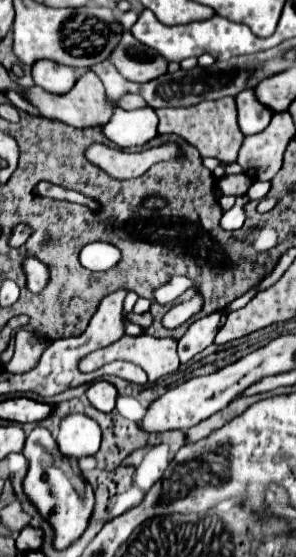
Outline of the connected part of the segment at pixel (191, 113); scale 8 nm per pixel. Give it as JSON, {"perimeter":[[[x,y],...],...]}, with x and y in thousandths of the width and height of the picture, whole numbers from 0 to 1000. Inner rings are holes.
{"perimeter":[[[753,174],[733,181],[679,181],[652,192],[551,192],[524,196],[544,214],[544,239],[591,239],[659,260],[679,282],[733,282],[747,289],[794,289],[801,271],[821,260],[828,242],[801,224],[794,174]]]}

